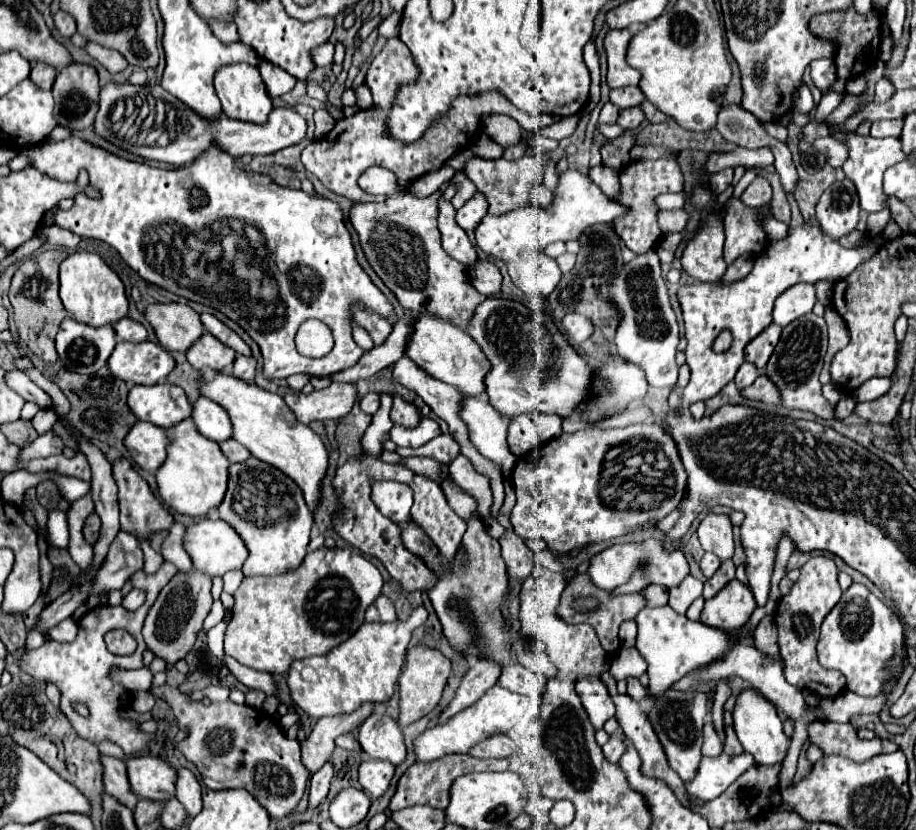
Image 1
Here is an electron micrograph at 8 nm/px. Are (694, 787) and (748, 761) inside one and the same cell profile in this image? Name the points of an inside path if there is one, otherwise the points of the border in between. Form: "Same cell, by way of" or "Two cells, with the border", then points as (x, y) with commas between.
Same cell, by way of (721, 773)

